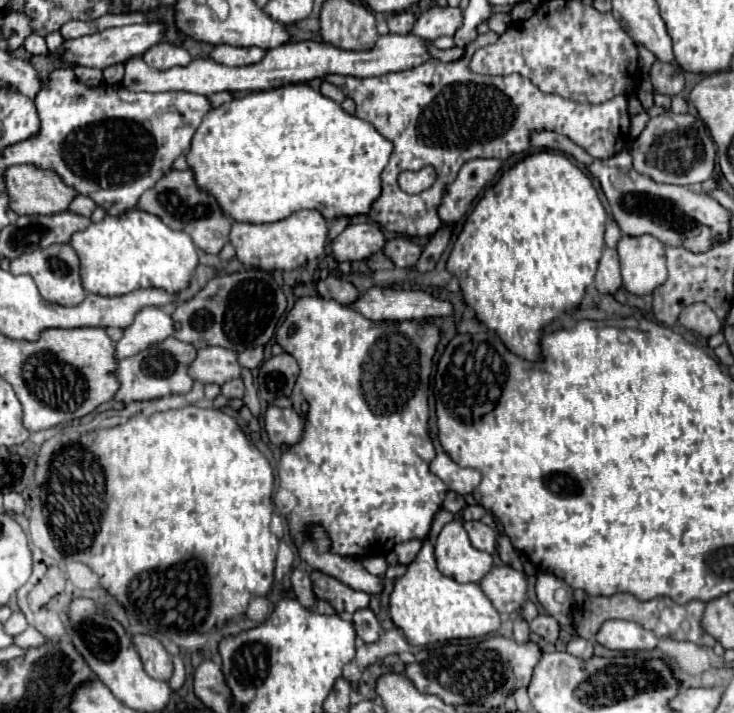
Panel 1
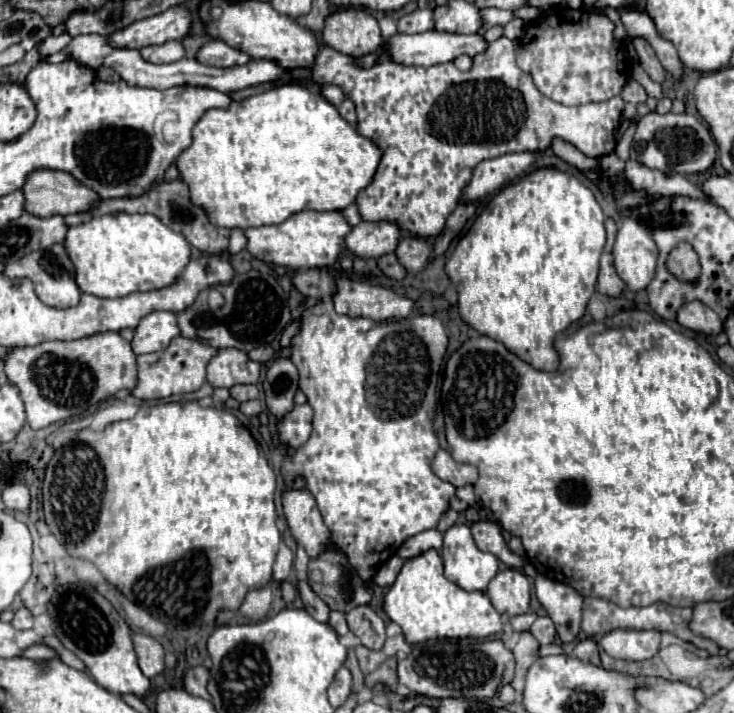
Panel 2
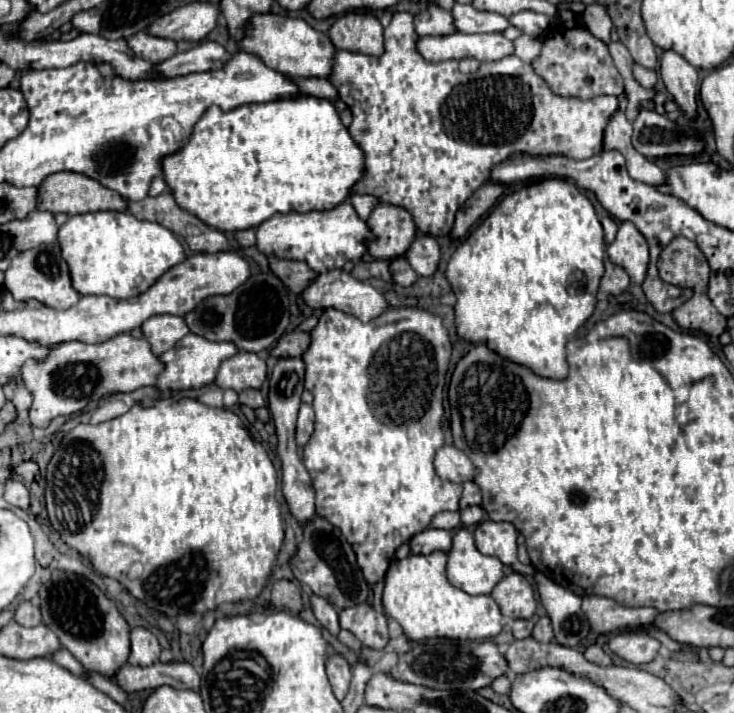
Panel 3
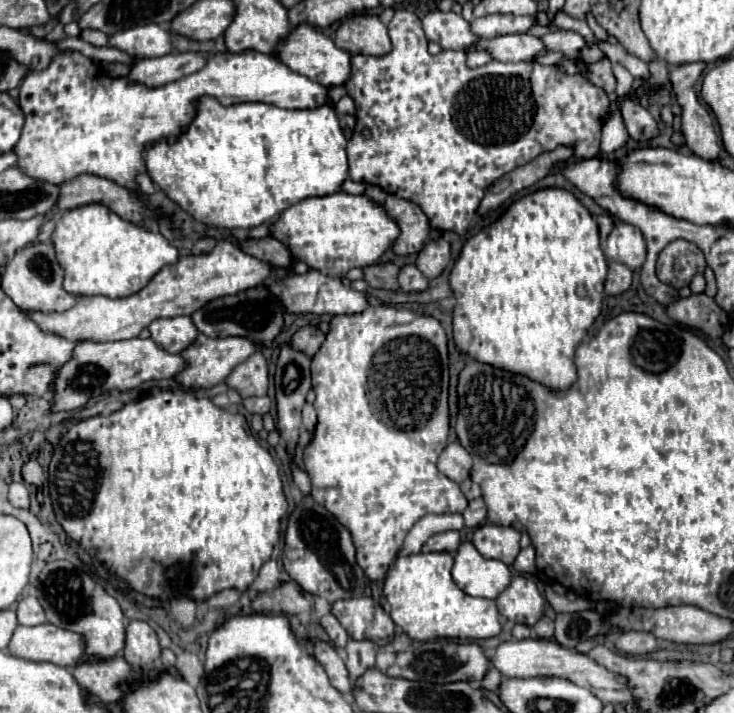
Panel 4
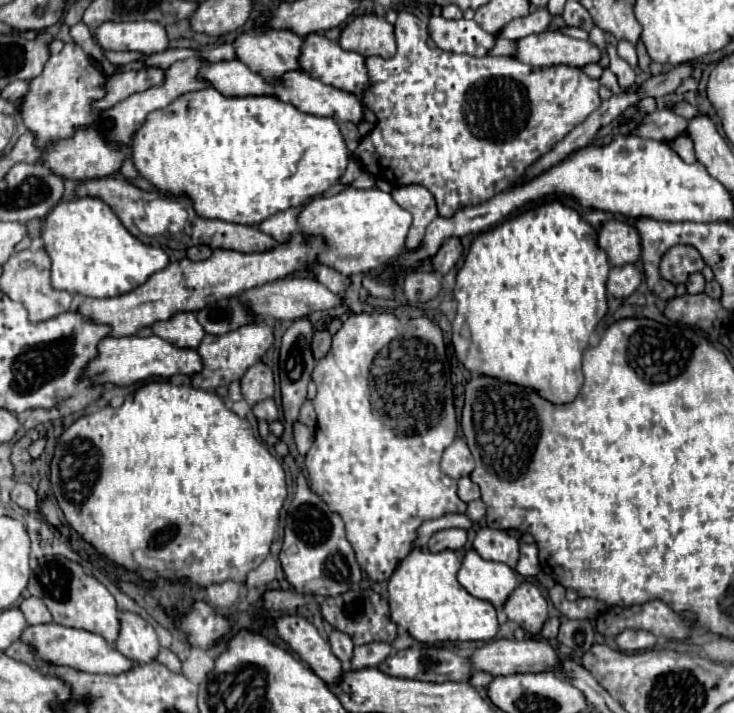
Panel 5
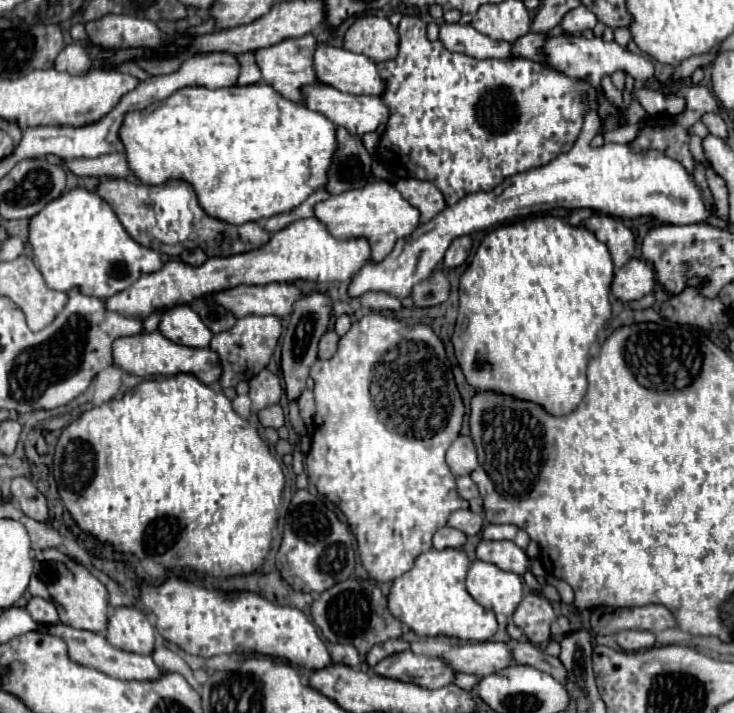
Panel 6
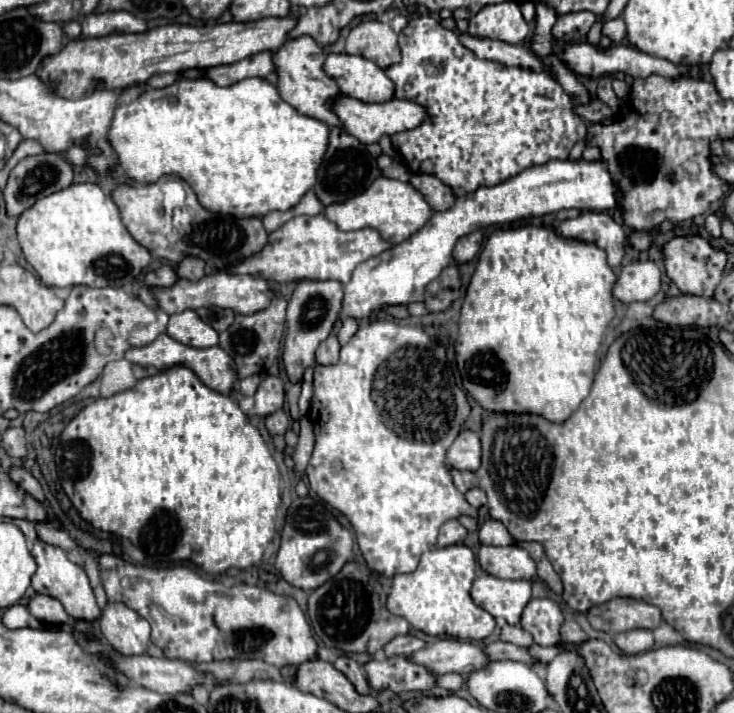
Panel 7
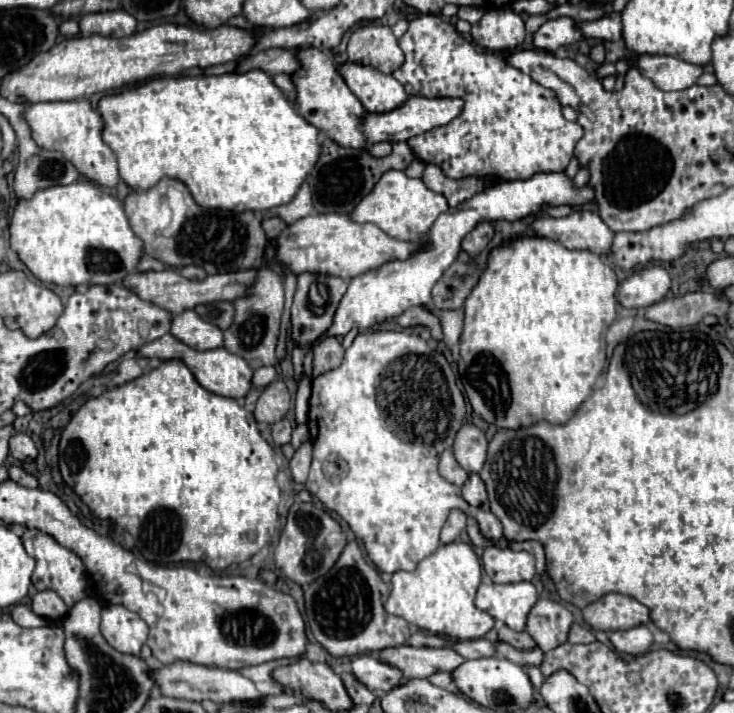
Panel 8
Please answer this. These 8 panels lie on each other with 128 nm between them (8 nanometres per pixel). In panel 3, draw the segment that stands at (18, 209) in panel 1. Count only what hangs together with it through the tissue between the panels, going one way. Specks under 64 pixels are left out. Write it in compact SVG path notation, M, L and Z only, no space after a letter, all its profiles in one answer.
M56 172L50 174L40 186L38 186L38 210L48 210L52 214L64 212L68 216L74 214L86 214L86 212L100 212L100 210L126 210L126 202L120 194L114 194L114 190L106 190L100 182L94 182L92 178L86 178L82 174L74 172Z

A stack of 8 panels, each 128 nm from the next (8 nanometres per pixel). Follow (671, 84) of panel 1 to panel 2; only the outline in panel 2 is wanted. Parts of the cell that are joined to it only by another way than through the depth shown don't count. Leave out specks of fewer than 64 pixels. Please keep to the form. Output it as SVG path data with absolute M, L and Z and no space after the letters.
M634 38L634 46L636 46L636 52L638 52L638 56L640 56L640 66L648 72L648 76L650 76L654 82L662 84L662 82L666 80L666 70L664 70L662 64L658 62L652 46L650 46L646 40L642 40L642 38Z

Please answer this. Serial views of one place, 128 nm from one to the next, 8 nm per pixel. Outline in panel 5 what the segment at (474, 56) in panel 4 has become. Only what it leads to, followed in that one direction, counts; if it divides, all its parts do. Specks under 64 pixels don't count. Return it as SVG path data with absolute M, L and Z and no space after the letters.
M498 38L494 48L488 52L490 56L514 56L514 40Z

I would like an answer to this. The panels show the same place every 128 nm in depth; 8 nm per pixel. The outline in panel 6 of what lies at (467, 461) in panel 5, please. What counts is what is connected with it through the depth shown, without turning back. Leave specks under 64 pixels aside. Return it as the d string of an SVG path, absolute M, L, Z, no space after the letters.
M458 436L452 442L452 446L446 450L446 464L456 478L470 474L478 466L474 442L470 436Z

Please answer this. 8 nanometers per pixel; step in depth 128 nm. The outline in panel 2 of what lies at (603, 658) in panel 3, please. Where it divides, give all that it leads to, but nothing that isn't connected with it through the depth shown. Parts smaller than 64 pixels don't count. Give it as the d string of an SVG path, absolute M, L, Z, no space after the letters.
M586 638L586 640L580 640L576 646L574 646L574 656L582 662L590 662L590 664L600 664L600 656L598 656L598 646L594 640Z

